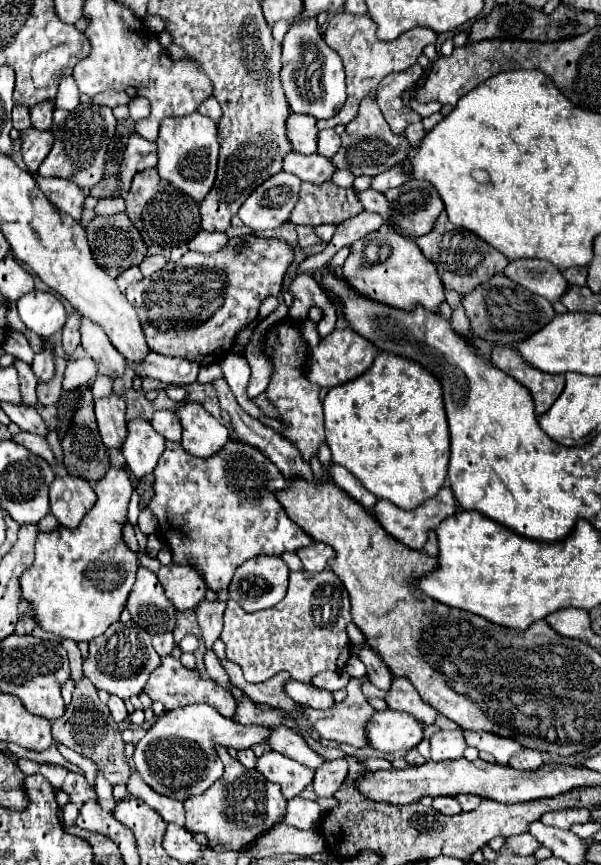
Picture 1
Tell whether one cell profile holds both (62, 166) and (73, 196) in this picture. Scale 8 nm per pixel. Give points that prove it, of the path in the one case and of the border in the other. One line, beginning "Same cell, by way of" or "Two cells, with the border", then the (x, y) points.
Two cells, with the border (36, 176), (66, 179), (75, 182), (80, 188), (87, 190)

